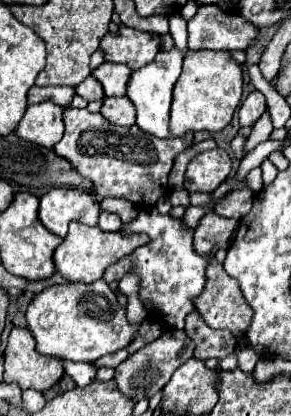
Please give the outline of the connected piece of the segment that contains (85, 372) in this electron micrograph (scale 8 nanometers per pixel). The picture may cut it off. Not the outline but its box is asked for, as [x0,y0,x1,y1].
[65,363,97,387]

